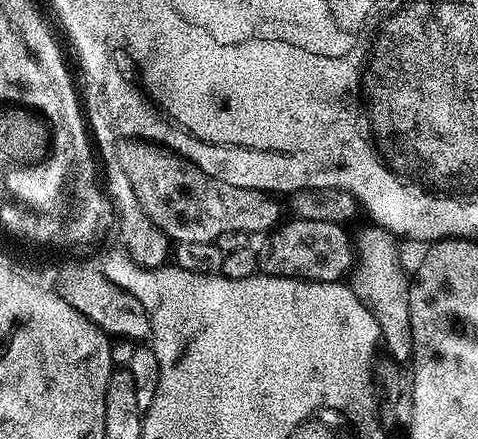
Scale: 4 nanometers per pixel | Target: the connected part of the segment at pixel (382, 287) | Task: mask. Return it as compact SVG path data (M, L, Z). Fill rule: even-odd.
M380 228L366 229L361 234L360 240L358 236L358 272L360 268L360 277L354 281L354 287L356 296L374 314L374 318L379 324L383 347L385 350L387 348L393 358L391 361L396 364L403 364L402 362L406 364L411 361L413 352L413 330L410 329L410 278L408 274L404 274L404 264L400 261L400 248L396 245L395 238L388 234L390 232L387 229Z

